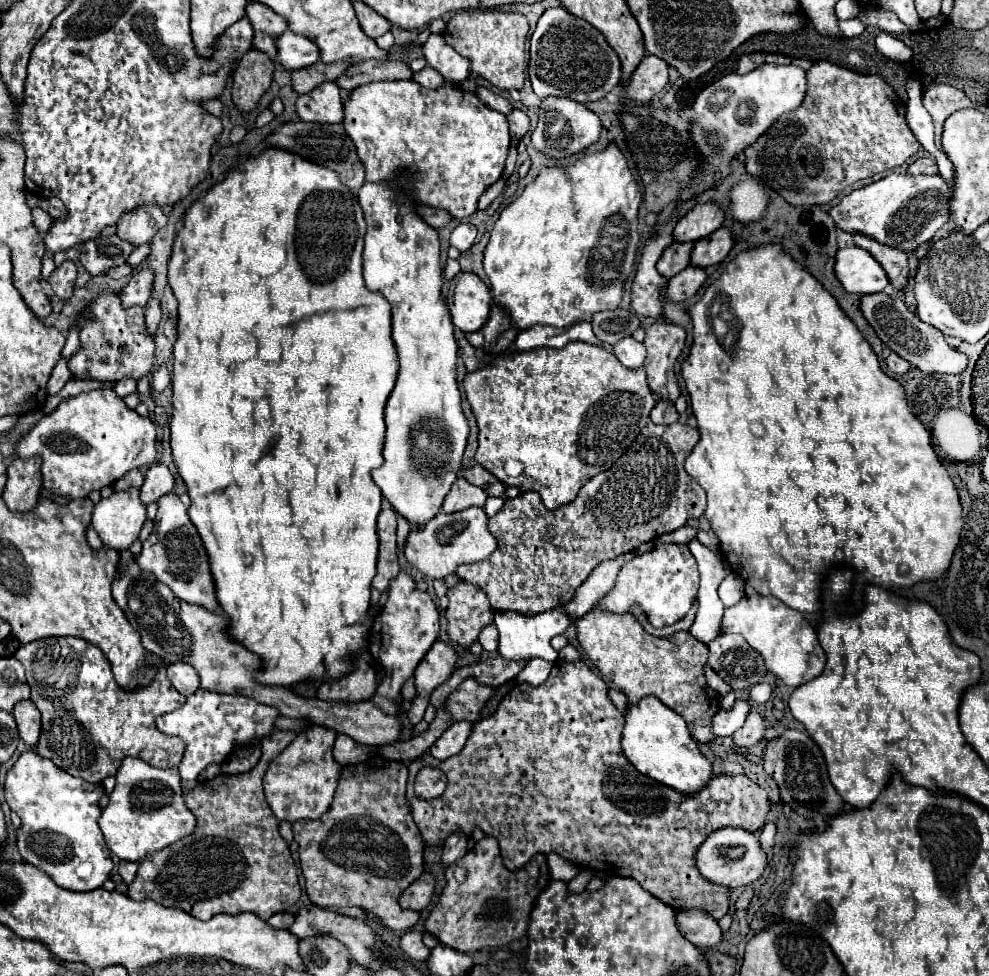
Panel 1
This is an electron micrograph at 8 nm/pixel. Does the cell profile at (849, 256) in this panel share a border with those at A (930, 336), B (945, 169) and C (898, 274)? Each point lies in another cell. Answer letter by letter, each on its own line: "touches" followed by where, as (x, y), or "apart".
A: touches (870, 293)
B: apart
C: touches (875, 260)

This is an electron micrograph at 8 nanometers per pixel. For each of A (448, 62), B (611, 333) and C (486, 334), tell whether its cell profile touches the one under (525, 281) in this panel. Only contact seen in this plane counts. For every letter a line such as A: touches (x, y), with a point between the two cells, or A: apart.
A: apart
B: touches (601, 310)
C: touches (509, 314)

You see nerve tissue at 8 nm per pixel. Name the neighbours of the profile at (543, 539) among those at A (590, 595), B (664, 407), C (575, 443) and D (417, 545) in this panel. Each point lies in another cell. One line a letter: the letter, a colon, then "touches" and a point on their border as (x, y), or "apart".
A: touches (594, 569)
B: touches (663, 424)
C: touches (589, 478)
D: touches (489, 554)

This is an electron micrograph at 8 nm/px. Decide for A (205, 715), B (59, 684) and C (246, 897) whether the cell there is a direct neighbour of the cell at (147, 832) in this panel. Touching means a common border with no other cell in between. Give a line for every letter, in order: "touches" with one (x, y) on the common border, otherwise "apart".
A: touches (179, 775)
B: touches (145, 761)
C: touches (181, 836)

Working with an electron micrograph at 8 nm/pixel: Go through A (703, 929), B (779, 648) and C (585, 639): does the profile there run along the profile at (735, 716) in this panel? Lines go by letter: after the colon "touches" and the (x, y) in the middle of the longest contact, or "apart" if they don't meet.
A: apart
B: apart
C: touches (711, 725)

